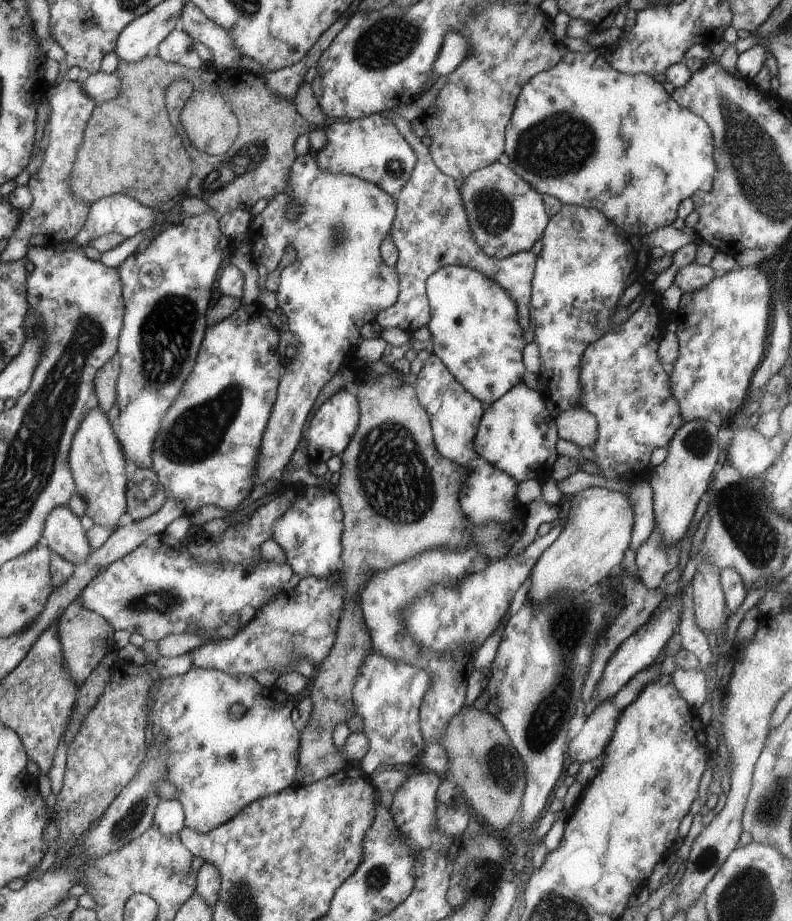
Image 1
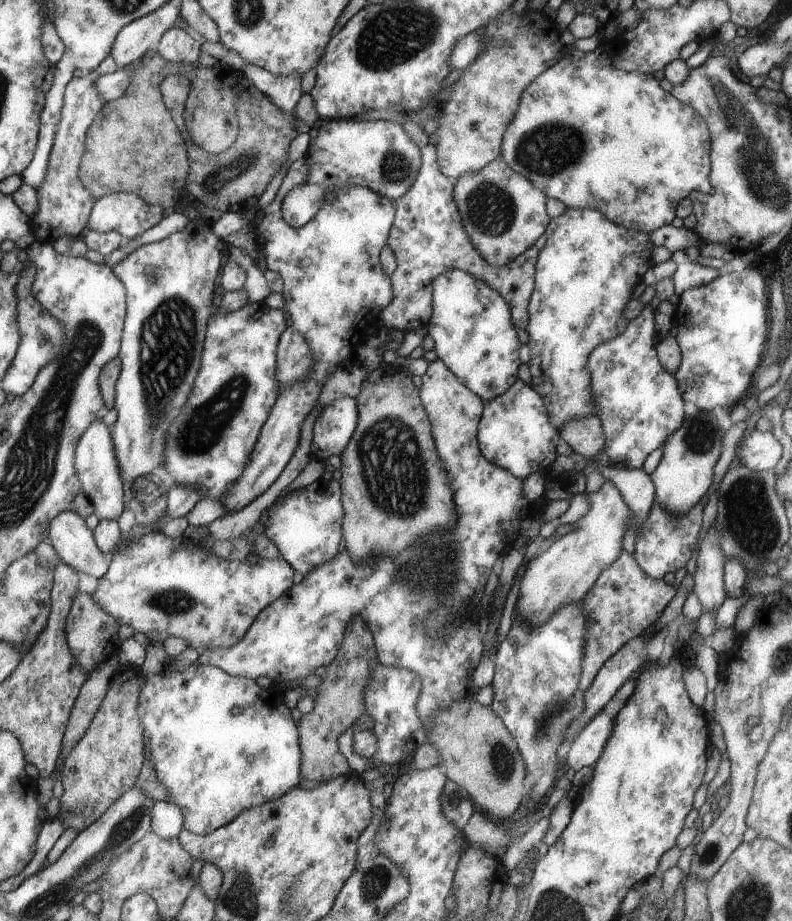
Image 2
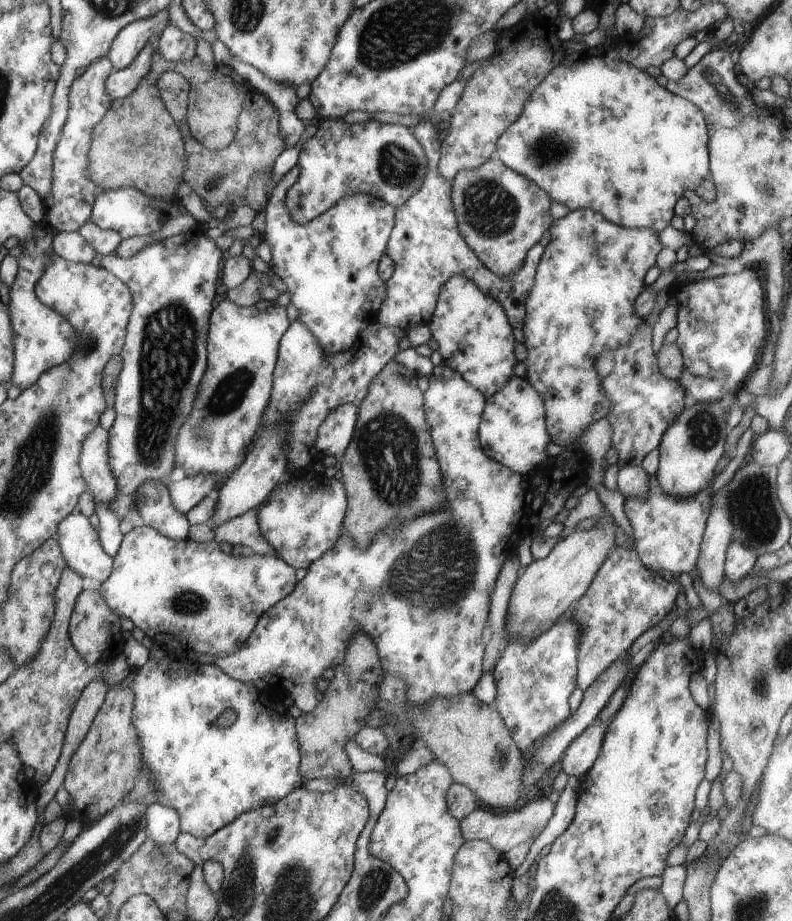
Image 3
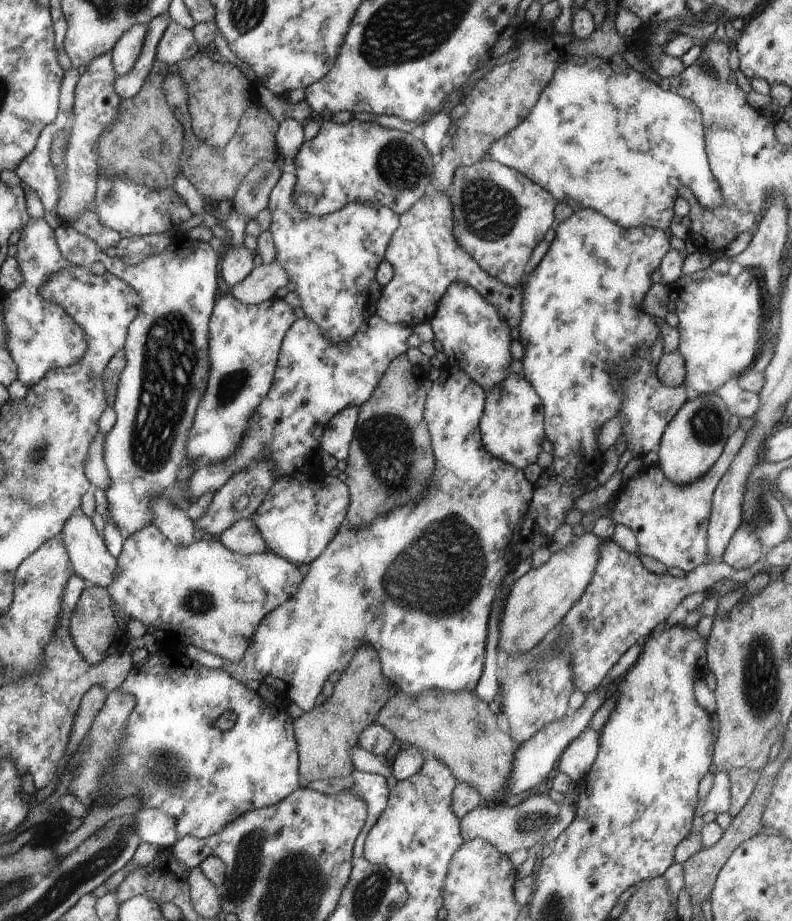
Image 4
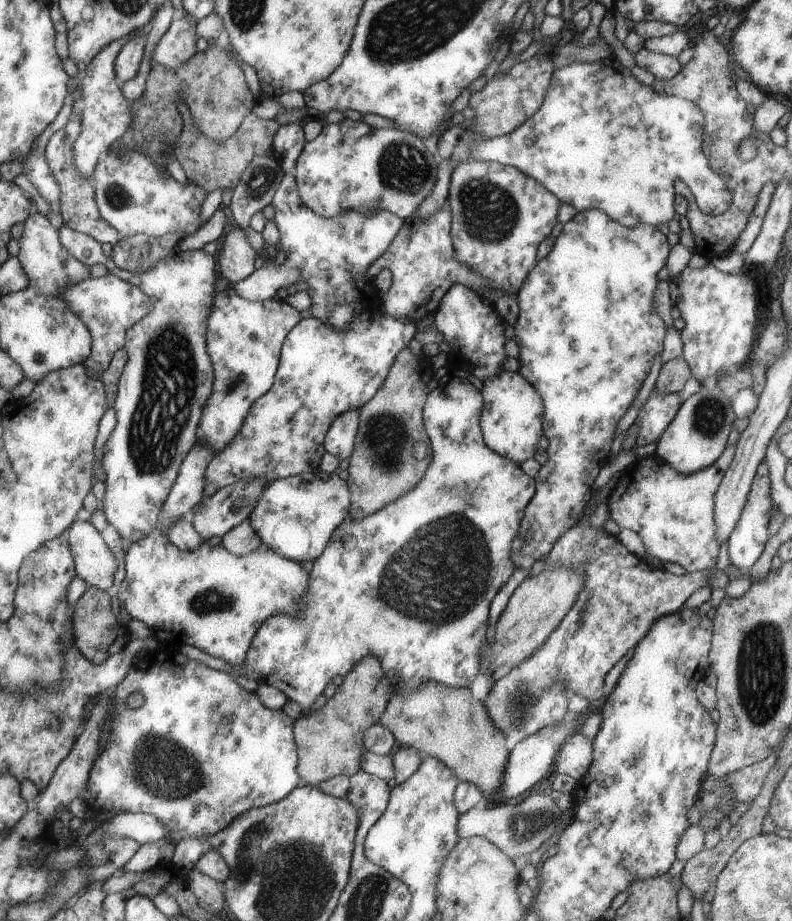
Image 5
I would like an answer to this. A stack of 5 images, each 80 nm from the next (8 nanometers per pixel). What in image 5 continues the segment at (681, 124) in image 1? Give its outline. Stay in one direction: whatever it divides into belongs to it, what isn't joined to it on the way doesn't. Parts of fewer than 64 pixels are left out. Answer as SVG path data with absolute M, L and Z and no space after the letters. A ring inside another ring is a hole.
M611 54L595 63L572 63L571 65L559 68L553 72L552 86L550 86L545 102L532 119L528 119L516 131L507 135L500 135L494 139L491 138L473 138L473 132L464 123L456 121L456 124L448 128L439 136L435 142L436 154L444 161L452 161L454 164L460 164L466 161L491 161L499 162L503 165L510 165L514 168L521 169L523 173L534 180L540 181L558 200L562 203L574 205L578 211L592 211L594 209L605 212L608 216L618 221L626 227L637 227L641 224L649 224L657 227L658 224L669 223L674 218L676 211L676 182L684 181L688 188L693 192L697 207L707 215L719 215L728 210L730 203L733 201L732 191L723 179L723 176L712 168L709 158L705 155L703 148L703 134L705 131L705 116L700 107L694 102L684 100L681 97L668 96L657 93L651 86L642 86L640 82L632 75L630 69L624 67Z

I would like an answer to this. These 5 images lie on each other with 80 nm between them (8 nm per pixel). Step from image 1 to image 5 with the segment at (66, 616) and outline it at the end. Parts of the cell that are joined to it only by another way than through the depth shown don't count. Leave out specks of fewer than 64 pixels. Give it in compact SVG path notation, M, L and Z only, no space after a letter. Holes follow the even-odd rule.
M90 587L71 608L75 636L72 644L86 657L86 660L93 661L95 665L104 663L109 658L108 648L118 638L118 618L114 616L110 606L112 606L110 596L106 591Z

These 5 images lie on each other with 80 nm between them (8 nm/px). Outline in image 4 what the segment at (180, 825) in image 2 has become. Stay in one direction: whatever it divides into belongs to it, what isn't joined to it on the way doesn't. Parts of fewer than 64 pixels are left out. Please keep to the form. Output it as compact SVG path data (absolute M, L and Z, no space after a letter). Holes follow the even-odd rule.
M142 809L129 822L131 830L137 833L142 843L168 848L177 842L176 821L169 814L158 809Z

